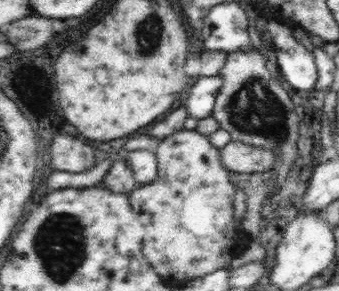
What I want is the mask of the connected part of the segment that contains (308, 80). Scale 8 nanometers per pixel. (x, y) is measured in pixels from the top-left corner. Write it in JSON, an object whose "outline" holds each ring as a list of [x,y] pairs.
{"outline":[[[273,18],[262,23],[262,31],[271,36],[277,55],[279,72],[296,90],[315,90],[318,70],[311,49],[292,35],[295,28],[283,20]]]}

